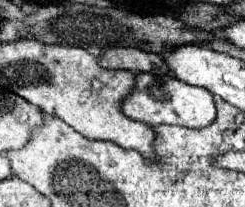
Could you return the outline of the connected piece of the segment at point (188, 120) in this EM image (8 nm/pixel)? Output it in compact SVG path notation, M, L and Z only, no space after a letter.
M136 73L136 83L130 95L122 101L122 113L134 121L146 125L182 125L190 129L200 129L212 123L216 117L216 105L210 91L200 87L186 85L170 75L154 75L154 73Z

